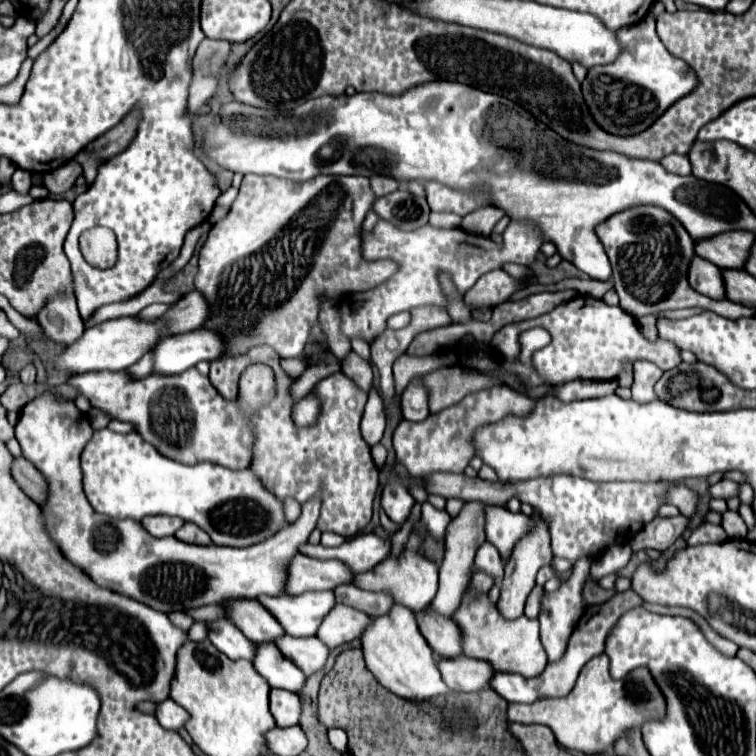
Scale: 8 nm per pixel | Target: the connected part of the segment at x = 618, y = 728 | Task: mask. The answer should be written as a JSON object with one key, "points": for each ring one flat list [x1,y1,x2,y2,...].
{"points":[[606,654,594,656,582,668,578,682,568,696,556,700,536,700,532,704,510,704,506,712,510,722,548,726,558,744,584,754,610,752,614,740,622,732,640,728,646,720,660,720,662,714,666,714,666,700,662,692,658,692,658,686,654,686,650,672,646,668,636,668,622,680,614,680,610,676,610,662]]}

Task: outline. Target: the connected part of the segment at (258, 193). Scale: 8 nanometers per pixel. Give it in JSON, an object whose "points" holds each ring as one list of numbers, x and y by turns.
{"points":[[246,174,242,178,238,198,228,214,212,226,200,250,200,266,194,280,196,290,204,292,210,304,206,328,218,330,228,340,226,356,242,354,260,344,272,346,280,358,300,356,324,298,342,298,352,292,372,290,396,272,396,262,390,264,388,272,384,260,382,264,364,262,360,252,362,220,374,200,370,180,360,176,316,176,306,182,258,174]]}

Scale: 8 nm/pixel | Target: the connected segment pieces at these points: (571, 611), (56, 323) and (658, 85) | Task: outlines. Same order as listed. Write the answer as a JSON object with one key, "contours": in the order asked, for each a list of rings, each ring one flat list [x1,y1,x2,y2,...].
{"contours":[[[586,556,578,558,576,564,574,564,574,568,572,568,572,576,556,592,544,592,544,596,540,600,540,614,538,614,540,640,542,640,542,646,544,646,550,662,558,660,564,654,566,644,568,644,568,638,570,638,570,632,574,630,576,622,580,620,582,612,586,610,584,600,582,600,582,586,584,586,584,582,588,578,590,564,592,564,590,558,586,558]],[[54,296,38,314,38,322,46,336,62,346,74,344,86,330,74,296]],[[646,16,638,24,622,26,616,30,622,52,612,64,588,70,582,82,584,102,594,116,594,122,616,136,640,134,650,128,676,100,696,88,696,74,684,62,674,58,656,34,654,18]]]}

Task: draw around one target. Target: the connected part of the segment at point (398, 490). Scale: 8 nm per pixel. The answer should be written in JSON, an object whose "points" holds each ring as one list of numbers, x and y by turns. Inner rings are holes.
{"points":[[392,480,382,488,380,504,392,522,402,524,410,516,410,510,414,506,414,498,410,496,410,492,406,490,406,486,400,480]]}

